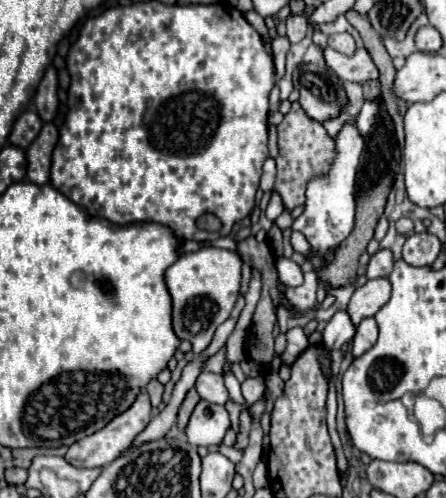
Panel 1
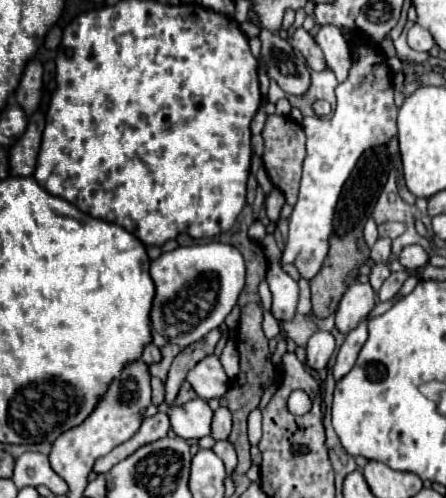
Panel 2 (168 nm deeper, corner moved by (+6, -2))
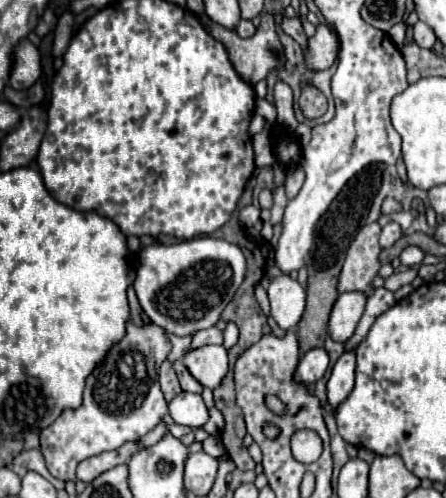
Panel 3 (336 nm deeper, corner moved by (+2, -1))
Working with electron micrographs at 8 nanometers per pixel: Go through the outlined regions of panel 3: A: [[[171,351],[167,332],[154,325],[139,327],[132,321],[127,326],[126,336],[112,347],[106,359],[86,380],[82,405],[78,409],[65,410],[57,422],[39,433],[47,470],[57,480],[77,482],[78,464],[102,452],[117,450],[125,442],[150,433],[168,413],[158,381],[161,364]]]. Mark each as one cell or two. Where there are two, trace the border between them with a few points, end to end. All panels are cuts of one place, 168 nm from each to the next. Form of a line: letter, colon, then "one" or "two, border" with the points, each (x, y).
A: one

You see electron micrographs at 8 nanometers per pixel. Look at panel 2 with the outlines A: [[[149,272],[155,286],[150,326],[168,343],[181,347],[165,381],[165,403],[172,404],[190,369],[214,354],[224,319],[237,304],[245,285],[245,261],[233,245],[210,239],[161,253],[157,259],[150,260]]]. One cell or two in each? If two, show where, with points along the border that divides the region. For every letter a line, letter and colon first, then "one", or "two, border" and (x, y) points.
A: two, border (221, 328), (216, 327), (200, 340), (191, 342), (181, 348)

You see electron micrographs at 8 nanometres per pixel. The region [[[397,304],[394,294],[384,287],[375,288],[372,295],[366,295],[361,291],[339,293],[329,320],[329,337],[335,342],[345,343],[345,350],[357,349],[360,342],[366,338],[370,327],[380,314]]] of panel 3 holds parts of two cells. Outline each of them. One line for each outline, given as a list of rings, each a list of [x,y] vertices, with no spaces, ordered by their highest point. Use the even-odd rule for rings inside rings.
[[[384,287],[375,288],[372,295],[369,295],[366,303],[366,309],[362,314],[362,319],[358,322],[358,327],[354,332],[353,338],[345,342],[345,350],[357,349],[360,342],[366,338],[370,327],[376,321],[380,314],[386,313],[386,310],[397,304],[394,294]]]
[[[361,291],[339,293],[329,320],[329,337],[345,343],[353,338],[369,295]]]

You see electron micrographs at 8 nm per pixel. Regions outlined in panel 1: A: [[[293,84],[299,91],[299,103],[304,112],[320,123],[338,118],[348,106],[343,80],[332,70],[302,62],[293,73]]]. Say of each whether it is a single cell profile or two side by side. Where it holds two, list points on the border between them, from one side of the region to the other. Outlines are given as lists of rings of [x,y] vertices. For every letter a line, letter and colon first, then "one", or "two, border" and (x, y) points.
A: one

